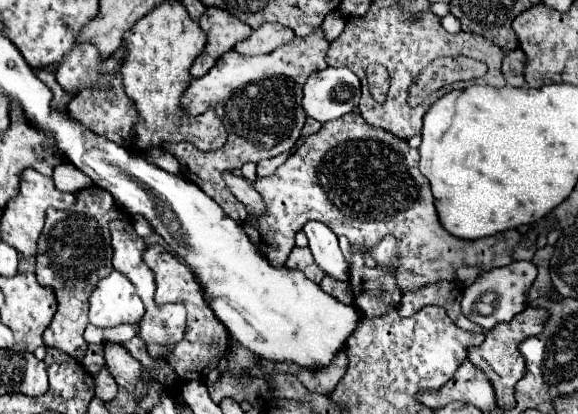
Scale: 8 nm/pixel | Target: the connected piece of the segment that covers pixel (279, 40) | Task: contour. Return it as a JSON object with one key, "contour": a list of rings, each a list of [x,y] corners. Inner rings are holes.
{"contour":[[[264,23],[262,27],[258,27],[250,39],[236,43],[234,51],[246,57],[252,55],[266,55],[274,49],[278,49],[280,45],[288,43],[294,39],[294,31],[290,31],[288,27],[280,27],[276,23]]]}

